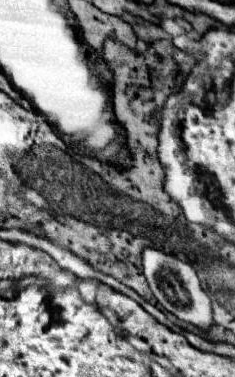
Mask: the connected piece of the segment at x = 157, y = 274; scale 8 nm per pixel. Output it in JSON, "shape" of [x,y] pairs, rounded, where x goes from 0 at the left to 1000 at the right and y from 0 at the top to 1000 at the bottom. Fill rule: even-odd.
{"shape":[[[621,658],[613,684],[604,684],[604,706],[613,706],[613,732],[630,743],[630,759],[655,780],[655,790],[698,812],[706,828],[740,833],[774,854],[800,854],[868,881],[894,881],[894,870],[911,865],[902,806],[894,806],[885,780],[860,769],[826,711],[800,695],[766,695],[749,679],[715,679],[681,663]]]}

